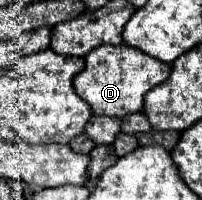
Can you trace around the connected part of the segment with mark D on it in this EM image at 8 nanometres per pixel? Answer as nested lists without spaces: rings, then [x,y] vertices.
[[[103,44],[85,56],[85,68],[73,78],[73,88],[91,106],[93,114],[123,118],[125,114],[139,112],[143,108],[143,96],[153,86],[165,82],[169,74],[169,64],[151,58],[137,48],[131,48],[127,44]]]

